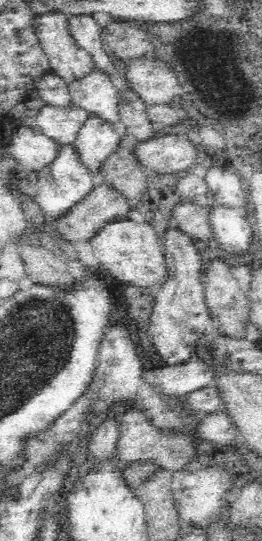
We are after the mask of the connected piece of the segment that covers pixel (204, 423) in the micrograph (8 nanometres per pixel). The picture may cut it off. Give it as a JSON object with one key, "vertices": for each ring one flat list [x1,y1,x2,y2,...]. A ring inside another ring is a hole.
{"vertices":[[227,410,206,413,201,419,196,420,195,435,203,441,218,446,231,446,236,443,240,430,229,416]]}

